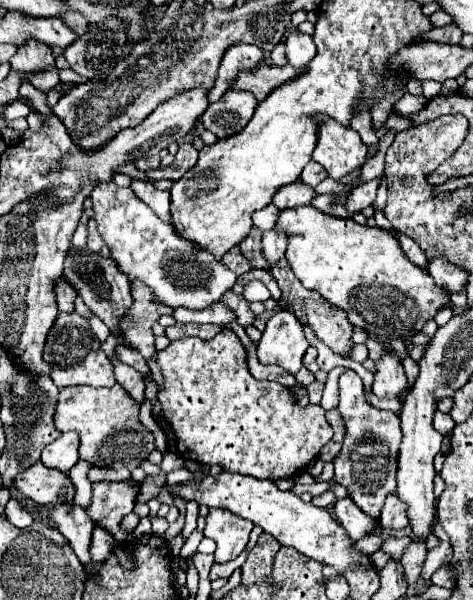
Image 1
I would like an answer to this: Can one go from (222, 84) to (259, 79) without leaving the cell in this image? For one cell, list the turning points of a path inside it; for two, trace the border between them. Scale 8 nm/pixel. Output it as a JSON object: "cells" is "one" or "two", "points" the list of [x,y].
{"cells":"two","points":[[232,88],[237,77],[242,72],[254,71],[258,69],[258,66],[267,61]]}

